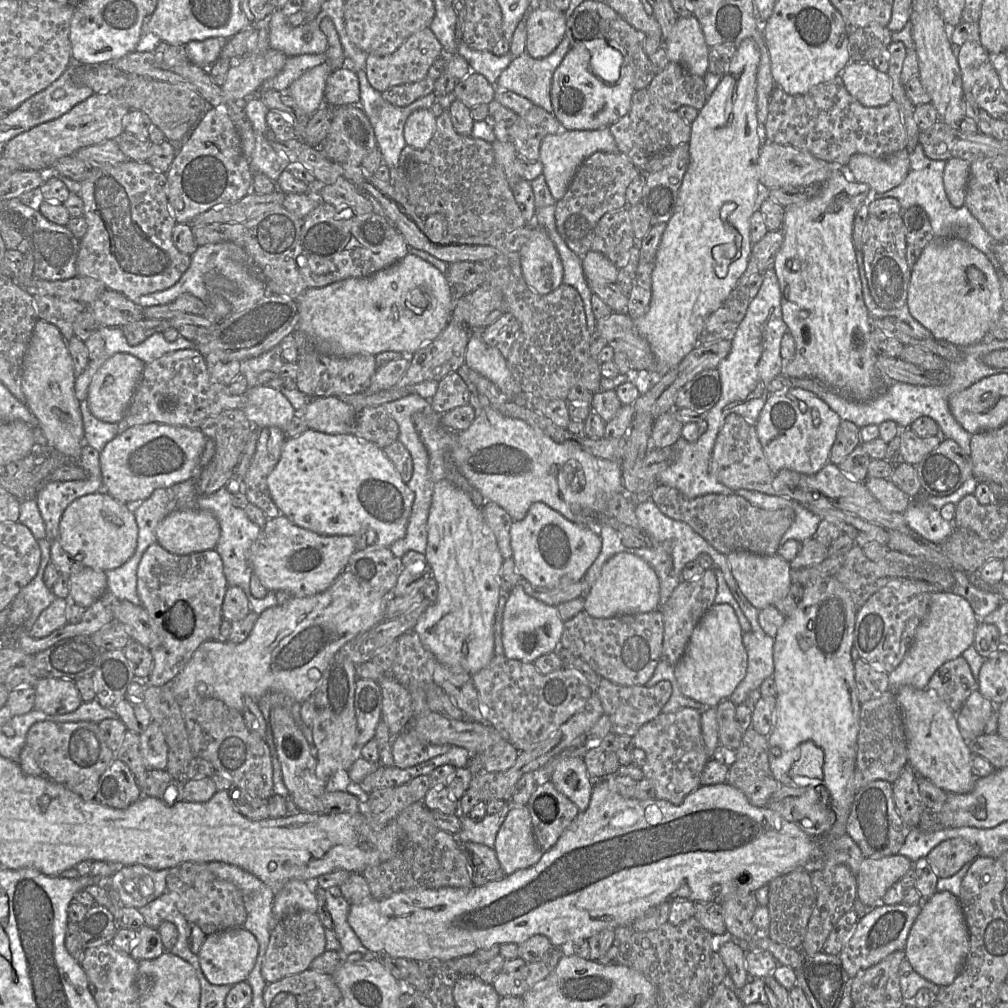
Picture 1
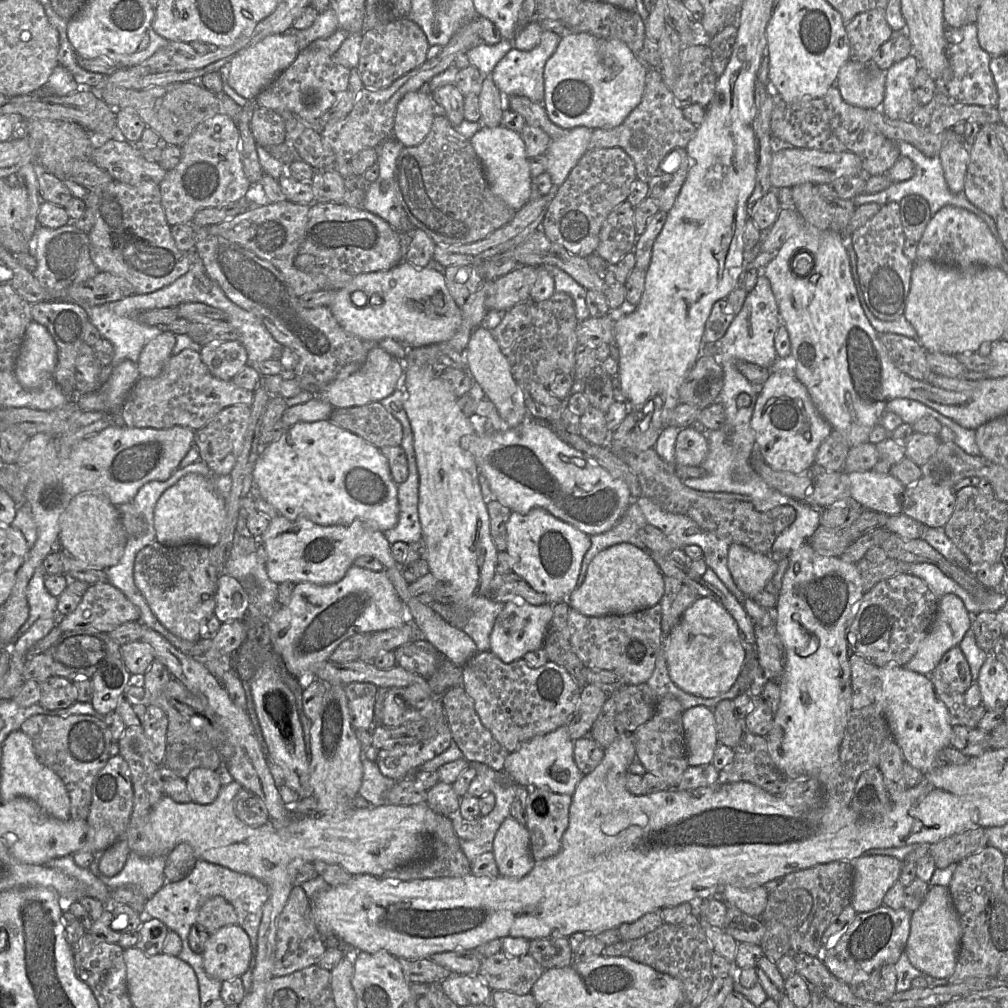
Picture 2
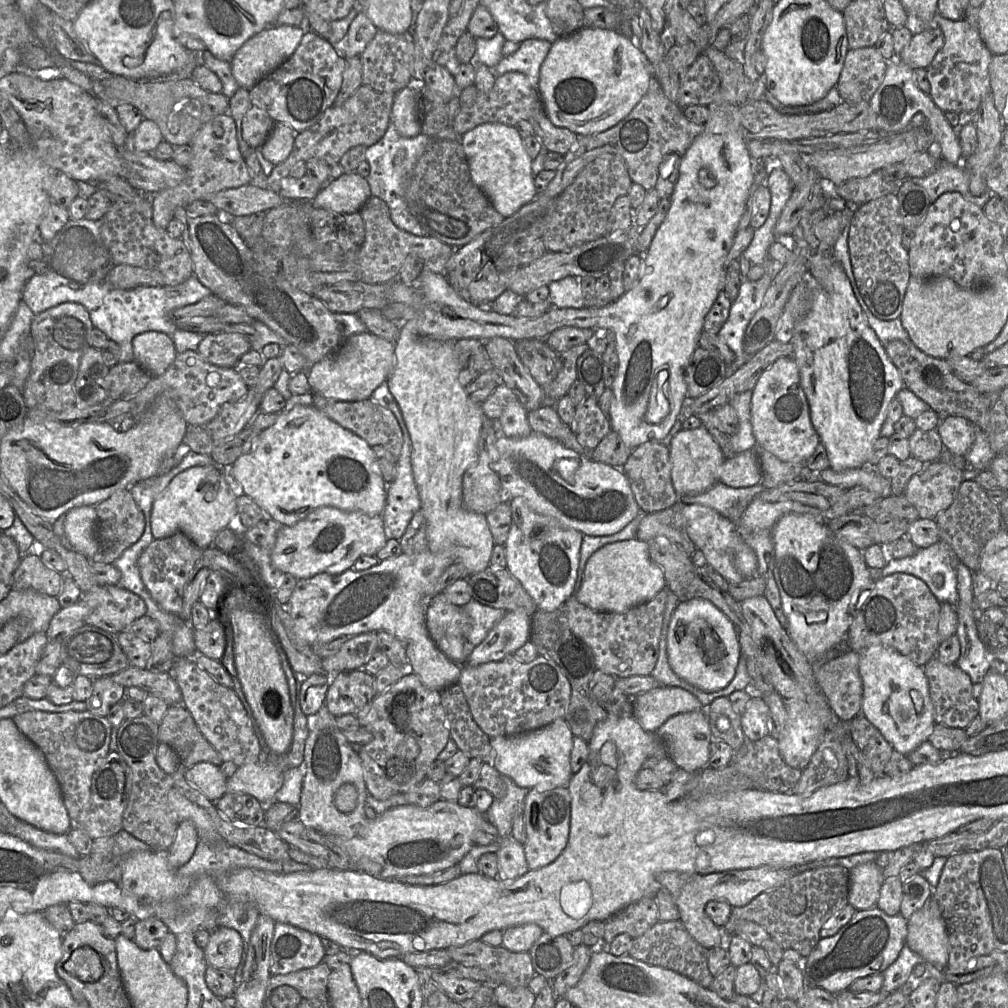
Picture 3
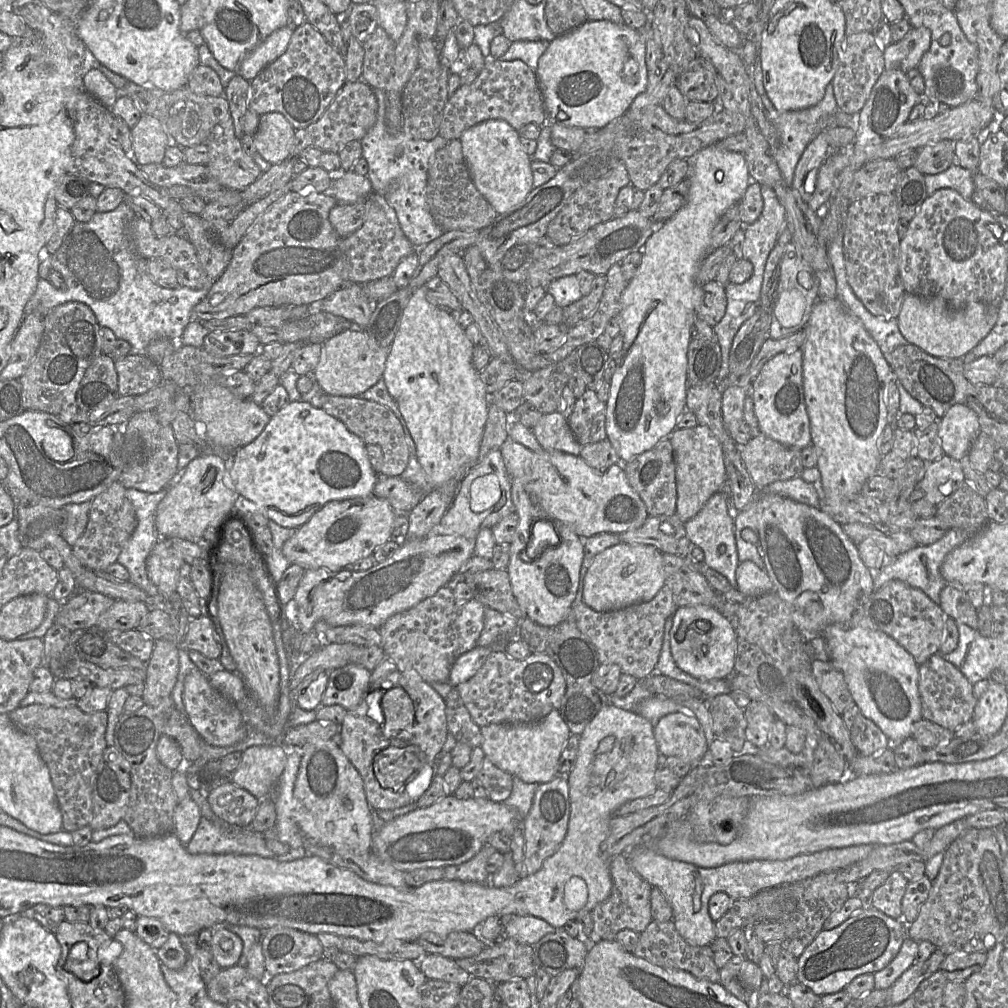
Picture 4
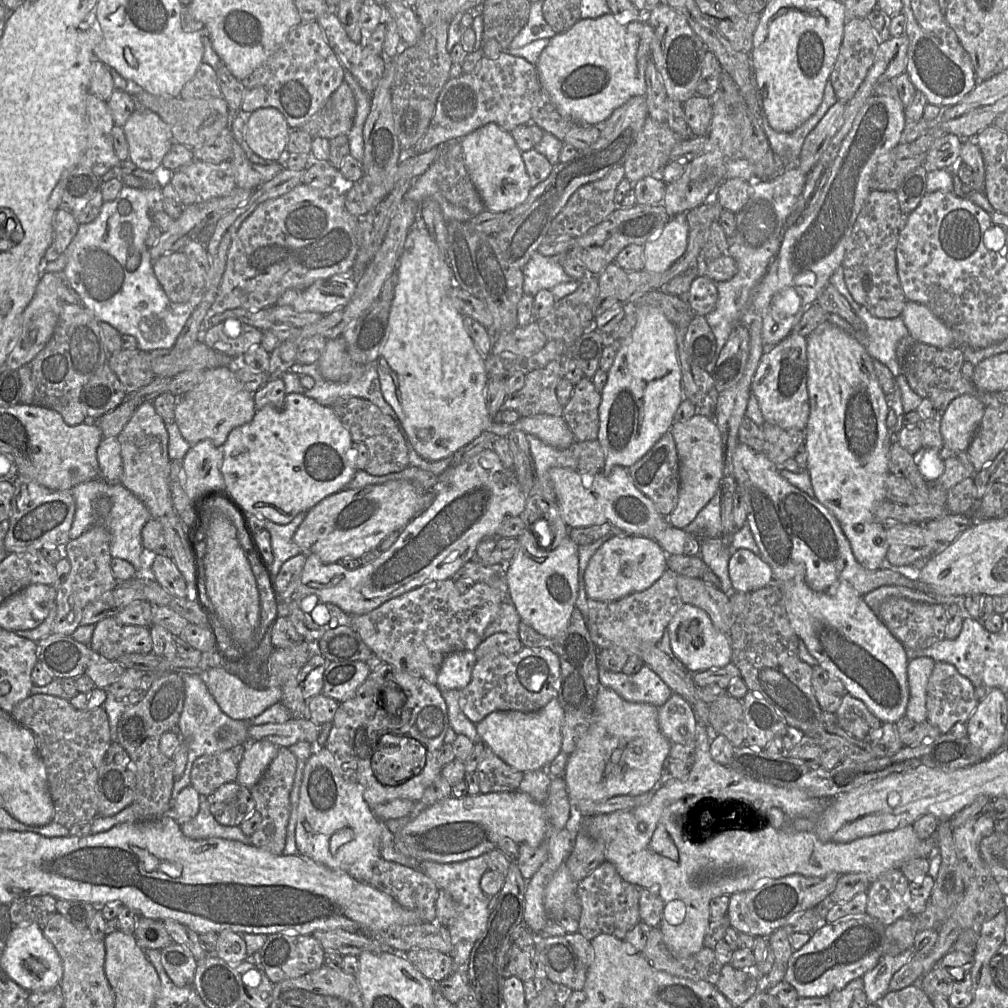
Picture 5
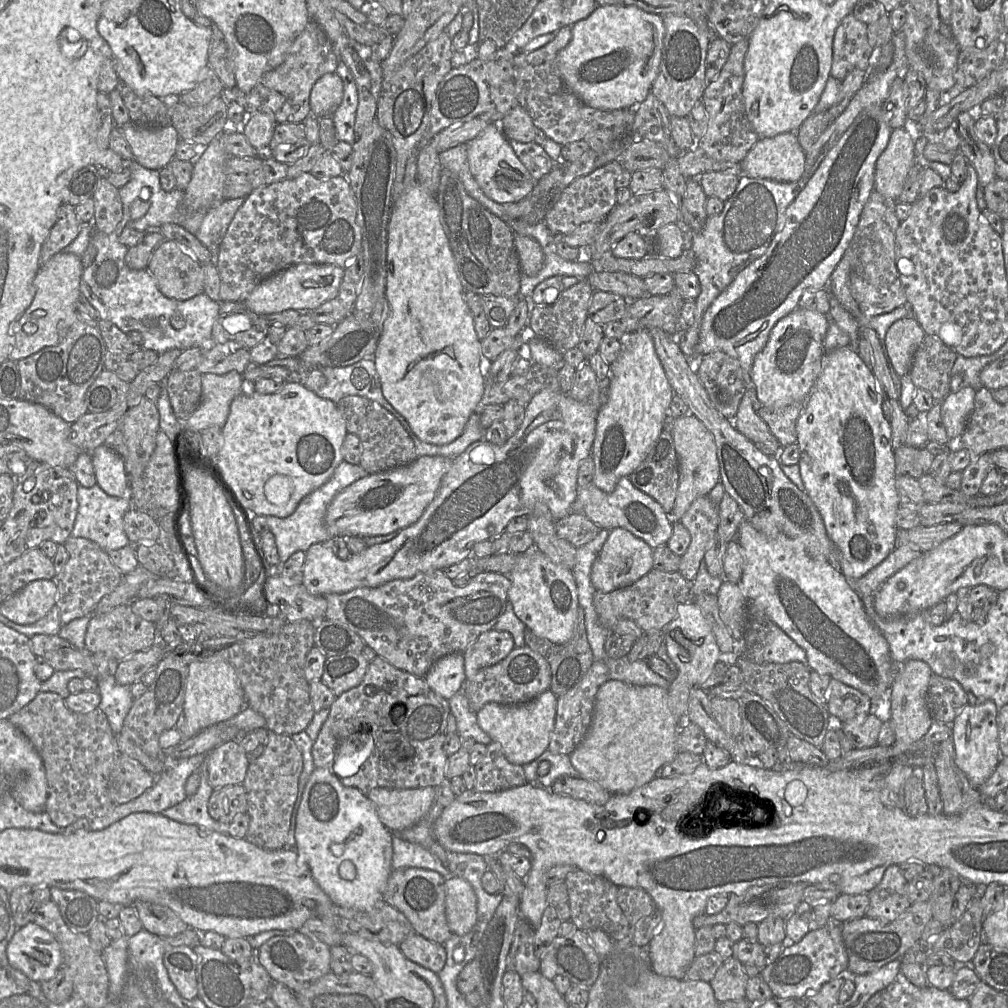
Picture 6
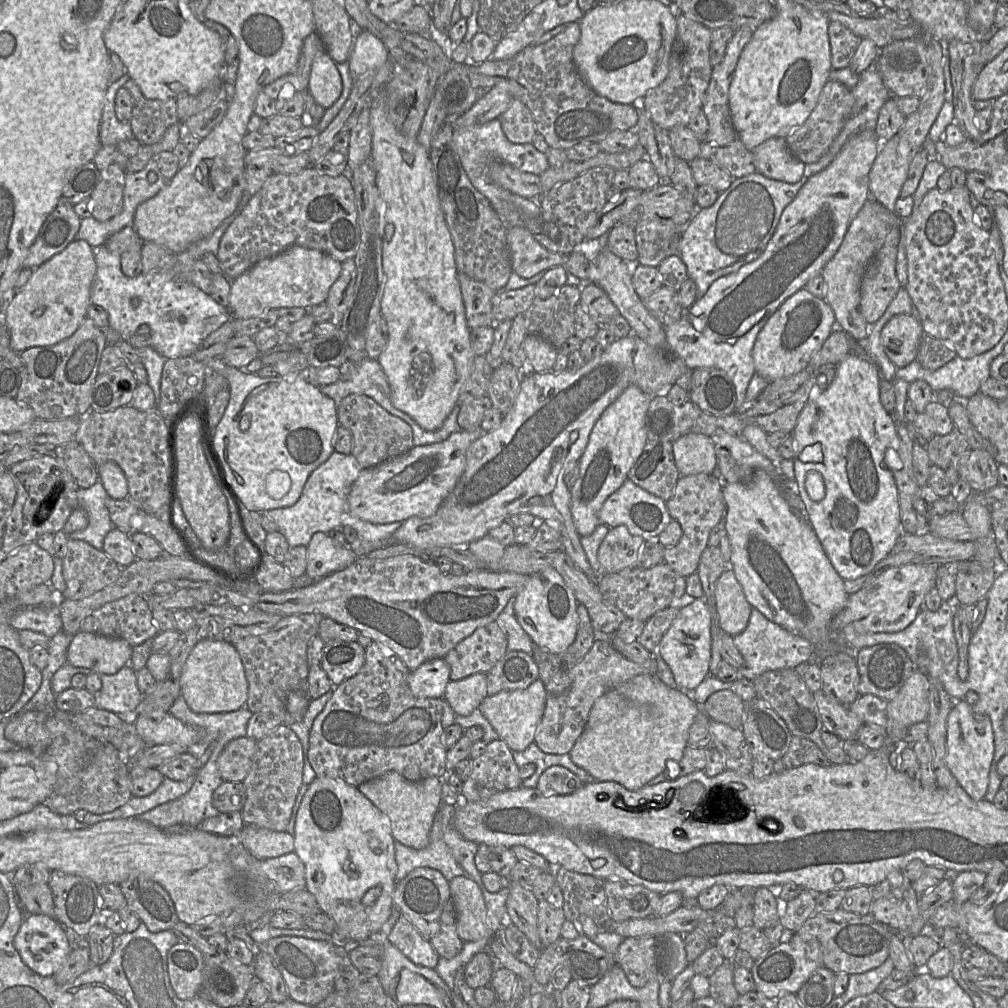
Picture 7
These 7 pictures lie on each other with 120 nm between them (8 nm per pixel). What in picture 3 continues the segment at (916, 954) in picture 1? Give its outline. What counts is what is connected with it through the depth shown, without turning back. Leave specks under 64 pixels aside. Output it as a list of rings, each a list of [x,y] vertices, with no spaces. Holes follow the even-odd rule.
[[[930,896],[908,919],[906,945],[939,969],[948,964],[948,934],[938,902]]]

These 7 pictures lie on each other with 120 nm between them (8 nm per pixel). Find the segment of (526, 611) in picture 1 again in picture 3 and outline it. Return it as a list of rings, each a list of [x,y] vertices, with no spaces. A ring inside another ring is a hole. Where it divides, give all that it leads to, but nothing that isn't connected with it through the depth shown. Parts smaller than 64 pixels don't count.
[[[524,608],[506,612],[504,617],[488,632],[484,640],[472,649],[466,664],[476,666],[490,661],[501,661],[507,655],[513,655],[516,650],[528,642],[530,632],[531,616]]]

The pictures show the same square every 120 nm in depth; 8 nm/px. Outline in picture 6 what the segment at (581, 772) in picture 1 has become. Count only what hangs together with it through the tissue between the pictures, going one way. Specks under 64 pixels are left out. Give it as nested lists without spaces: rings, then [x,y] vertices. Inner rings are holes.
[[[548,689],[536,698],[521,704],[501,705],[489,702],[477,713],[477,721],[492,741],[501,745],[506,759],[512,764],[522,766],[534,761],[548,750],[556,710],[557,696]]]

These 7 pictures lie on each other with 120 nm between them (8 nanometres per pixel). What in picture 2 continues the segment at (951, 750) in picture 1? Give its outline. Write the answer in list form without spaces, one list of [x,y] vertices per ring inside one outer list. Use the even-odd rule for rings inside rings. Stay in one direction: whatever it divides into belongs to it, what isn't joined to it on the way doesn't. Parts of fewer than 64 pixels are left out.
[[[899,665],[878,668],[874,703],[882,711],[905,761],[925,774],[940,764],[938,753],[950,746],[952,725],[947,708],[937,696],[930,675],[919,674]]]

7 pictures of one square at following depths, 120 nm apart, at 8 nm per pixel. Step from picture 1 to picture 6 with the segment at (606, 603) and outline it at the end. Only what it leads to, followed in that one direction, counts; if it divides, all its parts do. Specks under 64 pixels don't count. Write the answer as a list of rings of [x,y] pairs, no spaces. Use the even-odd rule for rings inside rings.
[[[624,528],[609,530],[591,569],[590,579],[593,587],[599,592],[611,592],[627,587],[653,569],[653,549],[642,539]]]

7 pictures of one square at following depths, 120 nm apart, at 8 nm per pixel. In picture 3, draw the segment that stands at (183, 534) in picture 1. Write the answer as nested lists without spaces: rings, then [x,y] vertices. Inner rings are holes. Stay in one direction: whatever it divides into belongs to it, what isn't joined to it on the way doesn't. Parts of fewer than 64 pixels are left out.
[[[218,466],[191,467],[174,477],[154,501],[151,512],[152,535],[154,539],[162,539],[179,532],[201,549],[211,547],[219,531],[227,527],[235,528],[238,524],[236,499]]]

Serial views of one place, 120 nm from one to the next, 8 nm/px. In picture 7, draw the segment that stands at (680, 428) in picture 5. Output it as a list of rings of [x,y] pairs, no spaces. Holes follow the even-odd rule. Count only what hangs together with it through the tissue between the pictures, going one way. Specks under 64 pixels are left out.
[[[688,433],[672,444],[680,477],[714,473],[717,467],[717,457],[715,444],[711,437],[699,433]]]

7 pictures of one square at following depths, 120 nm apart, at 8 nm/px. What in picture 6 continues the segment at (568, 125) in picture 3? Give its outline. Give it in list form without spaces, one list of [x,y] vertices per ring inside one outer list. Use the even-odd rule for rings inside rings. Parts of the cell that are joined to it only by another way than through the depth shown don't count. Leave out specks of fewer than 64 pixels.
[[[597,5],[585,19],[571,26],[572,38],[555,60],[555,69],[565,85],[586,105],[601,110],[638,107],[655,81],[662,57],[665,26],[663,16],[649,13],[635,5]]]

